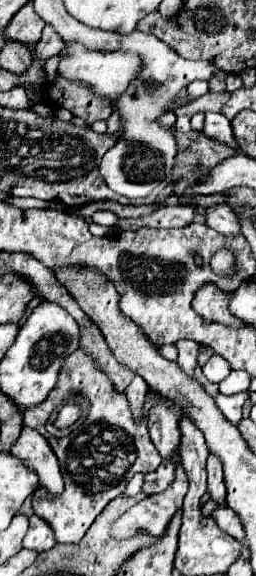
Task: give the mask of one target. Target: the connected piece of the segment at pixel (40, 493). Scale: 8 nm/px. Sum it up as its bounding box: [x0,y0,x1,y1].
[24,349,176,543]

